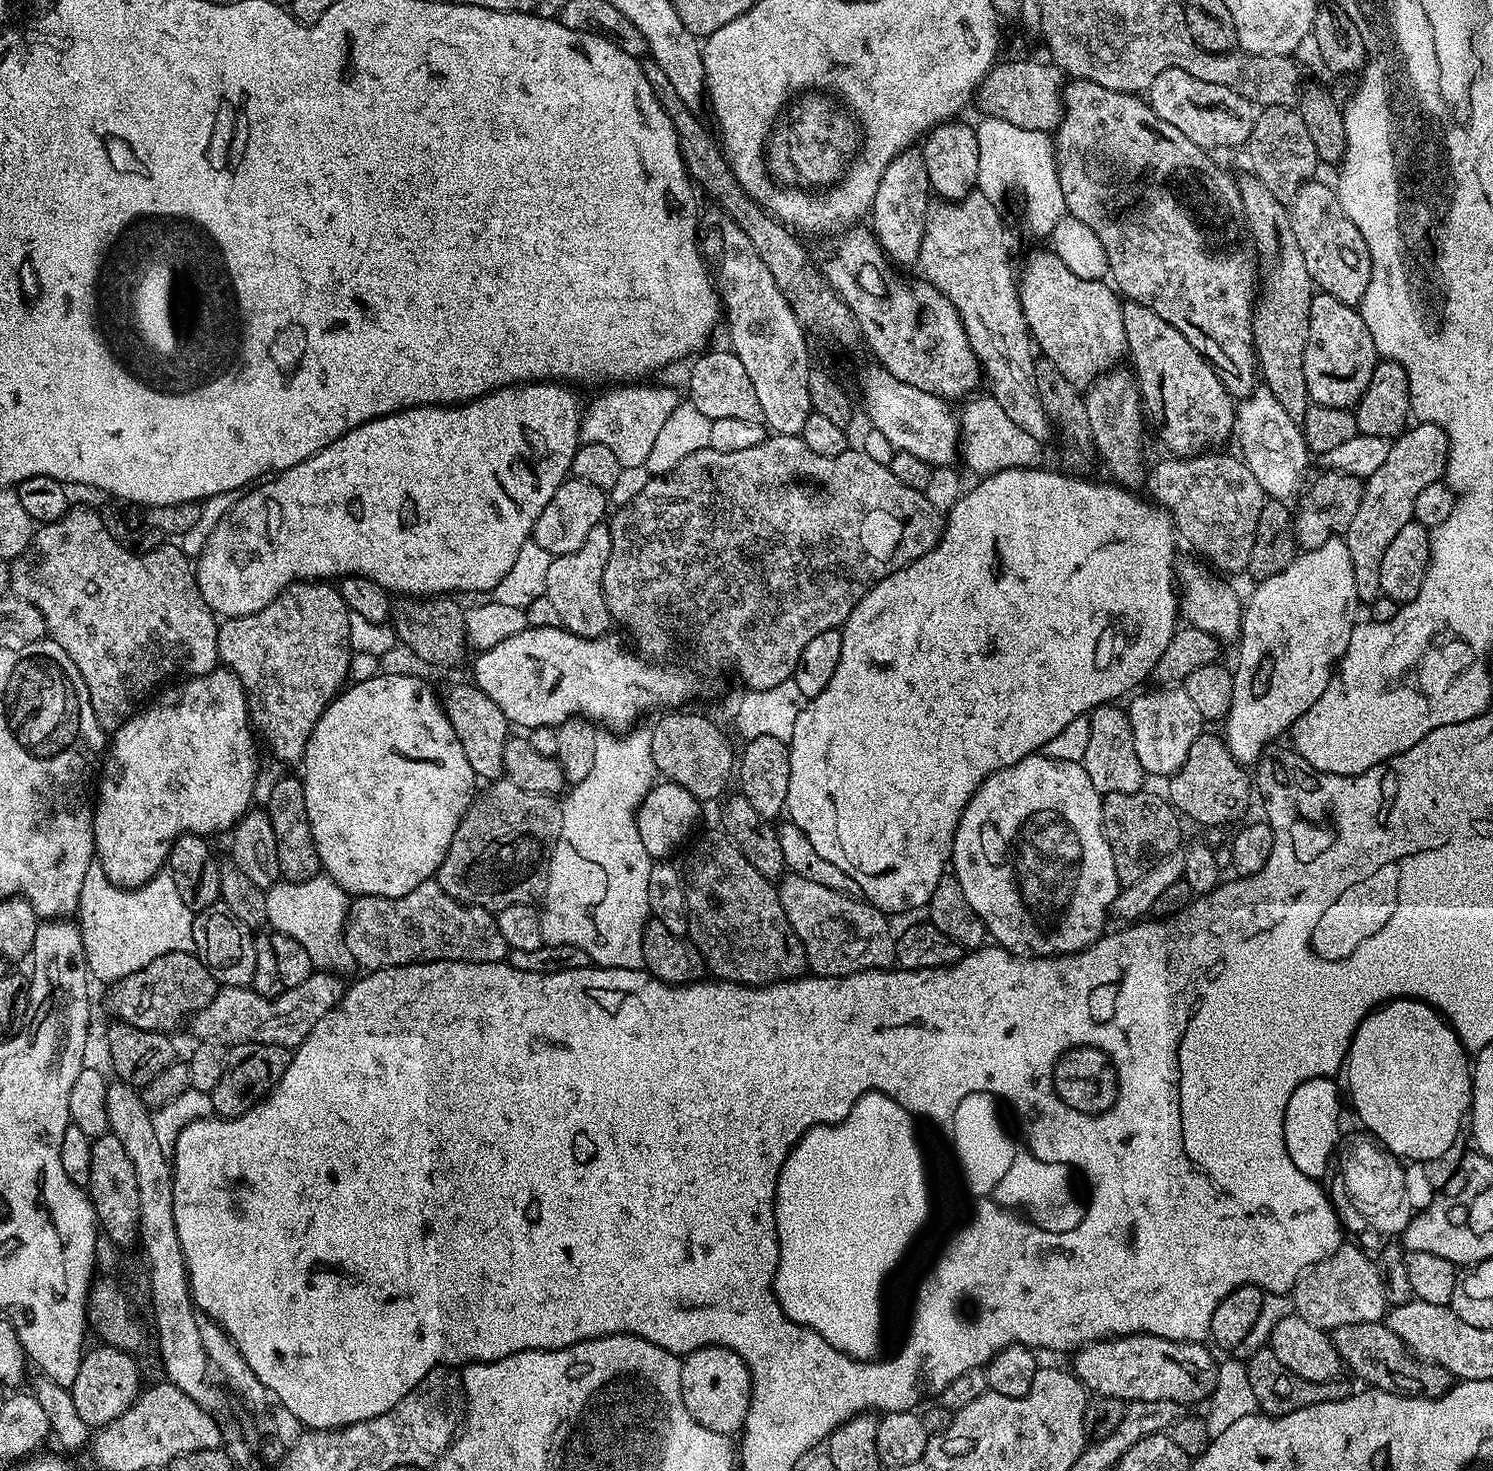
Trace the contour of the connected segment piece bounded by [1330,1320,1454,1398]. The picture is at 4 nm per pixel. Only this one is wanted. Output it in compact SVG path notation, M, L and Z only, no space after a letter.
M1375 1320L1338 1326L1331 1329L1330 1335L1334 1350L1340 1356L1341 1365L1347 1371L1349 1368L1358 1379L1365 1380L1368 1383L1365 1385L1373 1389L1395 1389L1405 1396L1438 1398L1445 1396L1454 1383L1454 1377L1442 1365L1419 1360L1407 1351L1402 1338L1398 1338L1398 1334L1394 1334L1394 1330L1390 1330L1387 1323Z

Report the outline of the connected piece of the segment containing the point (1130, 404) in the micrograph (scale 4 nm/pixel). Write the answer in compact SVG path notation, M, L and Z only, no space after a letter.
M1113 367L1100 373L1083 393L1086 406L1086 418L1090 418L1092 443L1094 452L1100 455L1102 463L1108 467L1108 472L1115 483L1129 489L1135 489L1136 483L1146 476L1144 464L1144 424L1146 428L1146 413L1140 399L1140 386L1135 375L1127 367Z

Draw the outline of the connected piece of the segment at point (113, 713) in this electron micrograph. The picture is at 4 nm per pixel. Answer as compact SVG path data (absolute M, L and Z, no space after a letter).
M72 506L69 507L68 512L62 518L58 518L49 524L39 525L35 529L26 551L11 561L10 564L12 569L11 591L15 595L21 596L26 602L38 606L38 610L48 627L48 636L54 642L58 642L58 646L62 646L62 650L66 650L70 662L74 662L74 666L78 666L78 670L86 682L86 690L90 690L90 702L94 706L94 714L105 730L120 728L131 716L135 716L141 707L140 699L151 688L157 687L156 689L159 689L161 685L173 678L191 678L193 676L204 676L207 672L215 672L220 659L218 654L218 634L216 633L218 617L212 611L210 605L202 598L200 588L196 585L196 573L190 557L175 543L172 543L173 545L164 544L161 548L152 548L149 552L142 553L141 556L136 552L131 552L128 548L123 548L120 543L121 541L113 536L107 526L104 525L103 515L99 511L95 512L92 508L76 508L76 506Z

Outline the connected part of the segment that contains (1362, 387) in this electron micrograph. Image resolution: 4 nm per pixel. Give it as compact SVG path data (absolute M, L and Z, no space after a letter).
M1317 291L1310 302L1310 334L1304 355L1309 401L1322 406L1355 409L1362 394L1370 386L1370 378L1374 374L1377 363L1378 353L1374 346L1374 338L1370 338L1370 330L1366 330L1366 322L1362 322L1359 311L1351 304L1343 304L1338 302L1338 298Z

